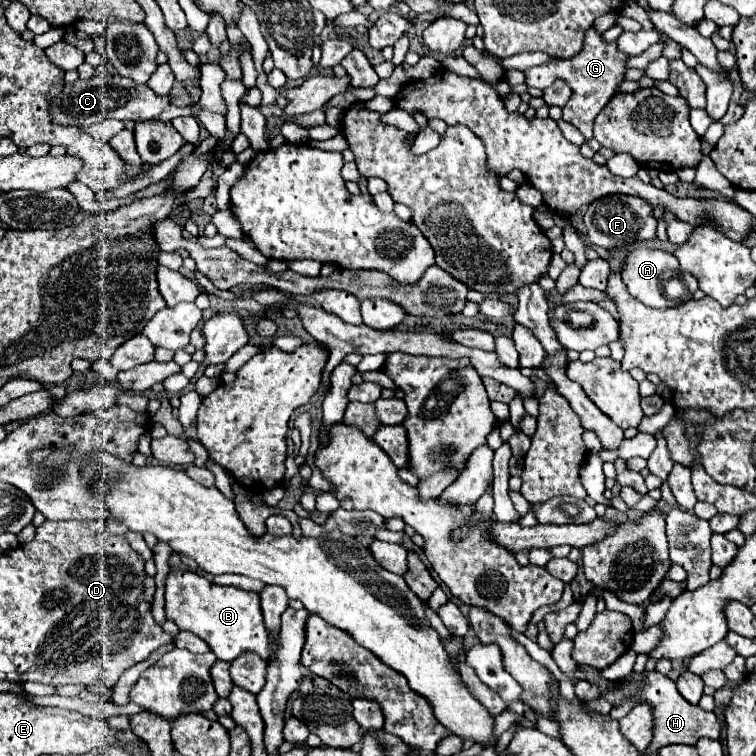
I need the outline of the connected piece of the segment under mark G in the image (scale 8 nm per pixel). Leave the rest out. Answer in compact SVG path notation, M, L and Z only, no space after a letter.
M593 28L587 30L587 38L583 42L583 50L571 60L557 60L545 66L531 66L525 70L525 84L528 87L544 90L553 84L555 78L563 78L573 90L569 102L565 104L565 122L571 122L585 138L593 136L593 120L603 110L603 106L617 92L617 86L623 82L625 74L625 54L617 50L615 42L603 42L601 34Z

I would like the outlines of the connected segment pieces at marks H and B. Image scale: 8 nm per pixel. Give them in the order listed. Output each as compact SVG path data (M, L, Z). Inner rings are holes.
M579 666L579 670L585 674L587 682L597 686L601 690L601 698L605 698L607 702L611 702L611 706L621 706L623 700L627 698L635 698L639 700L641 704L649 704L653 708L653 740L649 744L649 748L645 750L645 754L653 754L657 752L659 748L663 746L669 746L669 744L695 744L699 738L707 736L707 738L713 738L717 740L719 738L719 730L721 726L717 724L717 718L713 712L705 712L701 710L699 706L693 706L689 704L677 690L675 682L665 676L665 674L659 674L657 670L651 670L651 672L633 672L631 676L625 678L625 682L621 680L607 680L601 676L601 670L599 668L591 668L591 666Z
M171 568L165 578L165 614L167 620L175 622L181 630L203 638L219 660L231 662L245 650L257 652L263 660L269 658L269 636L263 624L257 592L237 586L219 586L203 574Z

